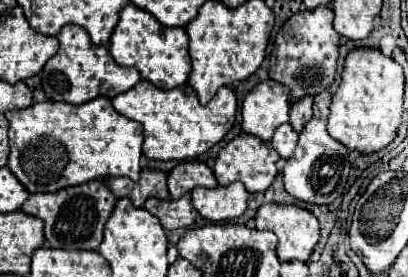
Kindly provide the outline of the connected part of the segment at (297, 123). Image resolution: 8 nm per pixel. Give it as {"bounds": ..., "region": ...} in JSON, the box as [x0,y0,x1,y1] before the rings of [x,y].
{"bounds":[289,98,313,132],"region":[[[301,98],[301,102],[293,102],[291,104],[291,112],[289,112],[289,122],[291,126],[299,132],[311,118],[311,106],[313,106],[313,98]]]}

